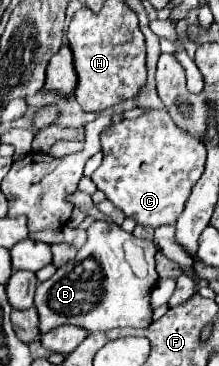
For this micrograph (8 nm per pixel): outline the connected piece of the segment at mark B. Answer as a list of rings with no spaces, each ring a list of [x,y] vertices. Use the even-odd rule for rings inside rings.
[[[95,221],[87,229],[87,235],[89,239],[79,249],[77,257],[59,267],[49,281],[37,285],[35,307],[39,313],[39,333],[45,335],[65,323],[85,327],[91,333],[113,327],[149,327],[153,323],[151,291],[159,281],[155,271],[157,247],[153,241],[139,239],[139,247],[143,247],[149,265],[149,273],[139,277],[133,273],[123,251],[123,243],[135,239],[133,233],[125,233],[119,225],[109,221]]]

